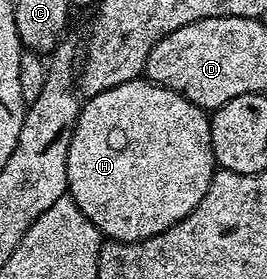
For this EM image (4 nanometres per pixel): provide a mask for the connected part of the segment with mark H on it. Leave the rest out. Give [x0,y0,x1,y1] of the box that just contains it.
[66,76,218,242]

